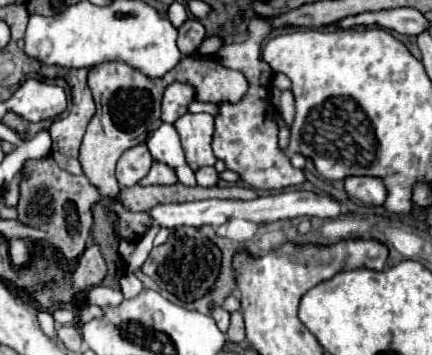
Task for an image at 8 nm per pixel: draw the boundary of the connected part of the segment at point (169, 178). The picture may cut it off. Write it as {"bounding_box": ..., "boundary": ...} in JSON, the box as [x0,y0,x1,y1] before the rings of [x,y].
{"bounding_box":[138,161,180,187],"boundary":[[[152,161],[148,175],[138,185],[146,187],[146,185],[176,185],[176,183],[180,183],[180,181],[176,179],[176,171],[172,171],[172,167]]]}

